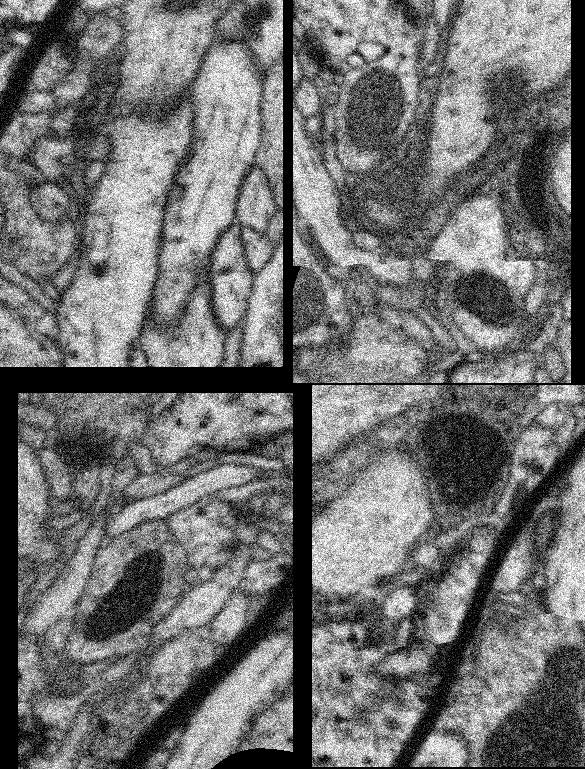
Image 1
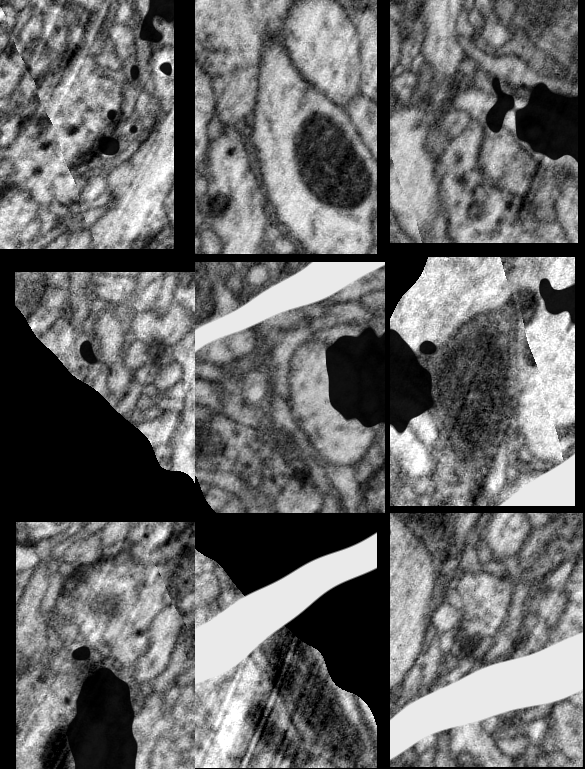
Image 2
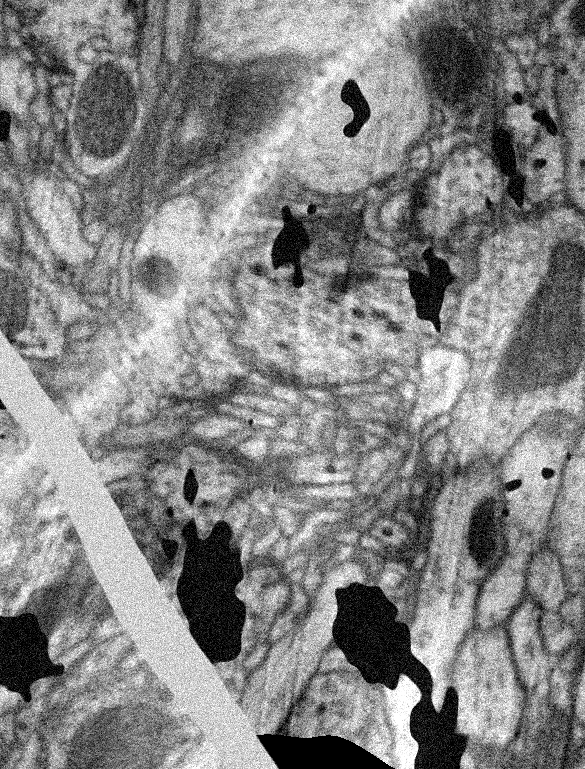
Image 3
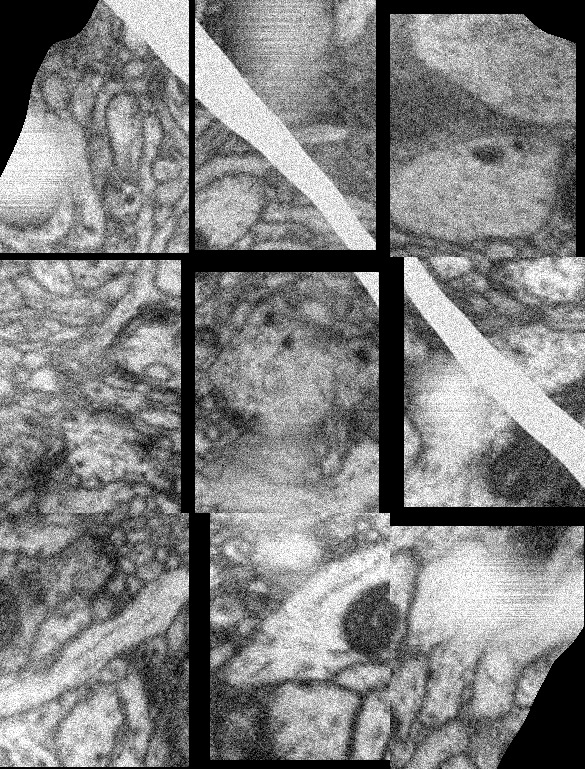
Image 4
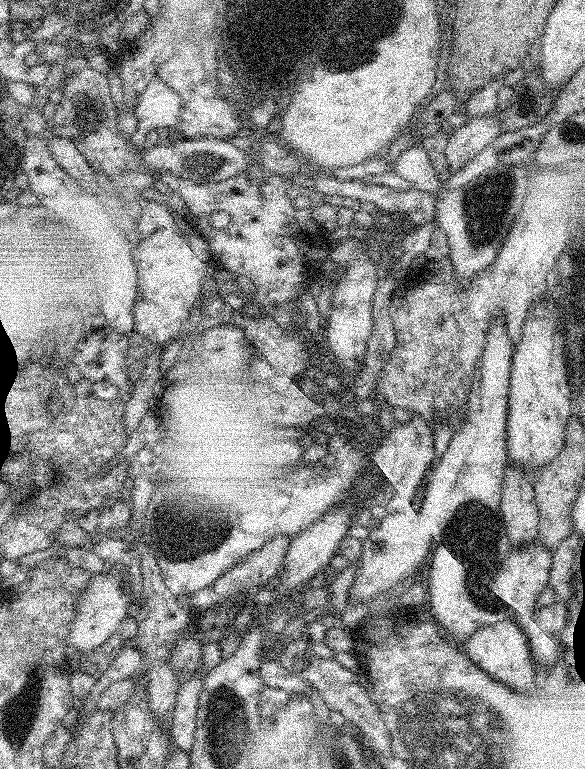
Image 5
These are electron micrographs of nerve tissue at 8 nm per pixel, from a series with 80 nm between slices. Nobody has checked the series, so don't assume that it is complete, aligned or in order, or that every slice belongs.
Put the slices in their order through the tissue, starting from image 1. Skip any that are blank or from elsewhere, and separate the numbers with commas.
1, 3, 4, 2, 5

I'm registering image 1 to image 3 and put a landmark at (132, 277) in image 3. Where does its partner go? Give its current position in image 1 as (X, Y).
(450, 291)

